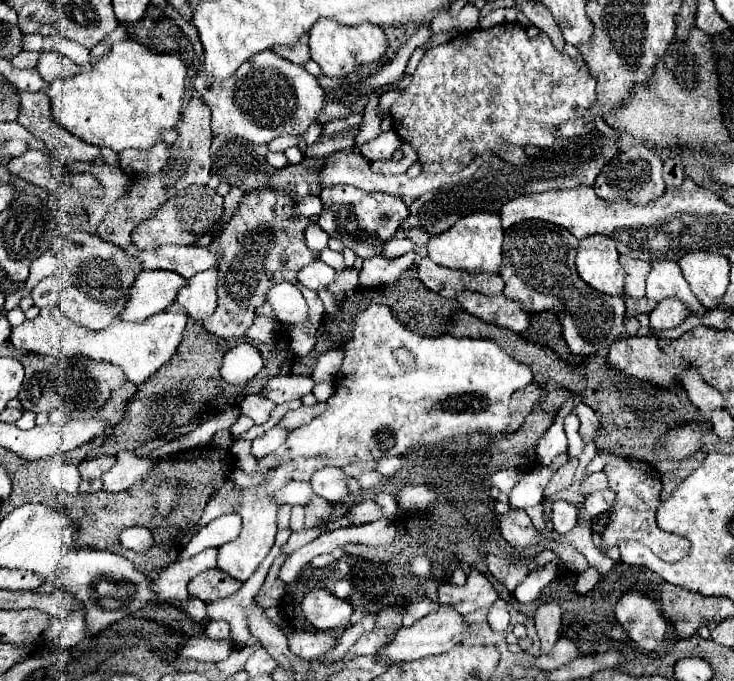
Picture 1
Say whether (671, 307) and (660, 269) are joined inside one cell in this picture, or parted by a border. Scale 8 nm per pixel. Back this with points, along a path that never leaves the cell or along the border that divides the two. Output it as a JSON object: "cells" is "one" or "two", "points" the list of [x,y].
{"cells":"two","points":[[658,303],[661,302],[661,300],[665,300],[665,298],[678,298],[679,300],[685,302],[687,306],[689,306],[692,314]]}

